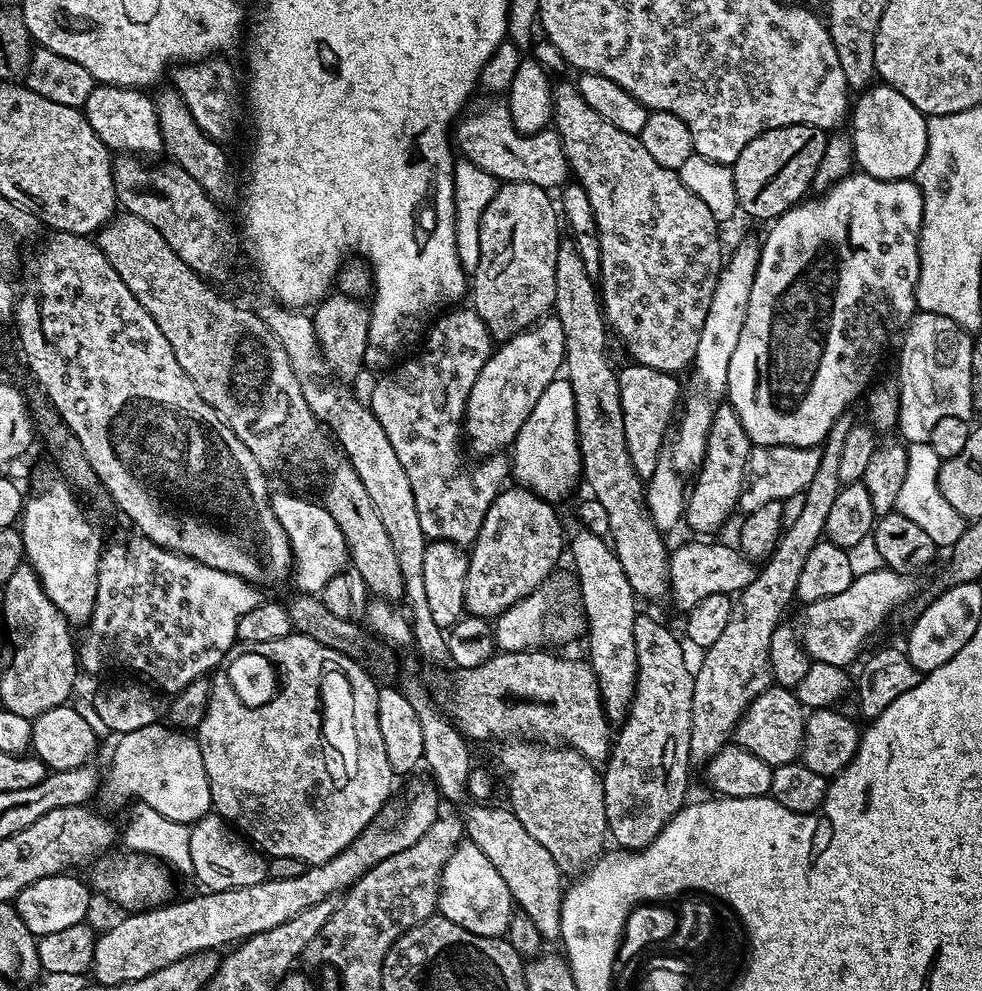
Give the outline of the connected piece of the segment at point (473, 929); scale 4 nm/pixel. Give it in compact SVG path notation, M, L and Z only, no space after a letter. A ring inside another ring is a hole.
M461 839L440 874L439 915L470 930L470 934L500 938L508 931L513 911L514 901L506 882L502 882L502 874L494 870L490 858L486 858L471 840Z

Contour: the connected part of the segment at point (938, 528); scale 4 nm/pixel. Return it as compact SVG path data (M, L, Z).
M927 443L908 444L907 450L906 478L902 478L902 490L898 490L896 511L910 518L910 522L922 526L922 530L926 530L926 534L930 534L930 538L934 538L934 542L941 549L951 549L958 542L958 538L962 538L966 521L962 514L958 514L958 510L954 510L954 506L950 506L950 502L946 502L946 498L942 498L942 490L938 486L941 458L934 454L934 450Z

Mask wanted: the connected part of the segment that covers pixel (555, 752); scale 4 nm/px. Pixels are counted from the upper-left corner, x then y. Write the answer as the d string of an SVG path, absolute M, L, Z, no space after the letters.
M504 742L499 748L500 764L509 776L507 807L529 834L550 850L550 858L554 858L561 873L583 873L605 851L604 840L609 839L604 782L597 765L576 749L552 742Z

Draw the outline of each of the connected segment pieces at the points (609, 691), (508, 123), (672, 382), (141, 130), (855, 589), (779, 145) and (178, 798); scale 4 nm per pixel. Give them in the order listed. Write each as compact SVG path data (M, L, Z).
M587 530L571 533L570 556L576 559L576 576L580 579L579 603L582 605L588 636L588 652L596 681L600 687L600 700L609 721L620 722L628 715L632 695L636 693L636 643L634 622L638 615L636 591L622 570L616 553L605 537Z
M507 103L484 104L477 112L459 117L454 128L454 144L459 155L474 166L486 170L497 182L521 180L545 190L559 189L569 183L570 169L560 135L545 130L524 135L515 128Z
M628 362L624 369L621 367L618 375L622 398L622 426L626 430L626 450L630 450L630 462L634 470L641 480L647 482L654 470L658 470L658 462L666 452L666 441L670 436L668 427L673 427L674 417L682 400L680 384L676 381L679 379L673 373L654 370L654 366L635 362Z
M96 84L90 98L86 98L82 111L94 134L98 134L98 138L110 150L120 154L145 154L144 152L159 153L164 147L153 97L139 88Z
M883 567L873 573L855 577L850 586L846 586L846 590L831 598L818 598L818 602L803 605L804 621L798 624L798 631L809 661L833 664L835 668L848 666L863 650L864 643L887 622L888 615L899 604L904 604L911 598L912 580L911 575Z
M791 124L766 130L751 140L746 150L738 154L735 164L731 165L739 211L756 220L771 222L801 203L809 195L828 137L829 133L823 128Z
M157 722L123 733L117 740L112 764L108 772L105 771L96 795L105 811L120 809L138 794L144 794L143 801L151 809L179 824L191 825L211 811L206 766L199 741L193 735Z

